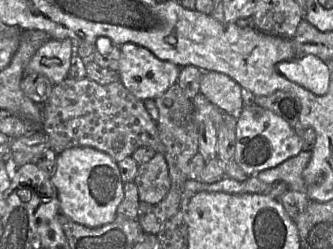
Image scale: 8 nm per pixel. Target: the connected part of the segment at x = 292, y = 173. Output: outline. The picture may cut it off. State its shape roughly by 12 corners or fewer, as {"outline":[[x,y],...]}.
{"outline":[[302,150],[257,174],[269,185],[285,182],[299,212],[311,202],[303,171],[312,151]]}

